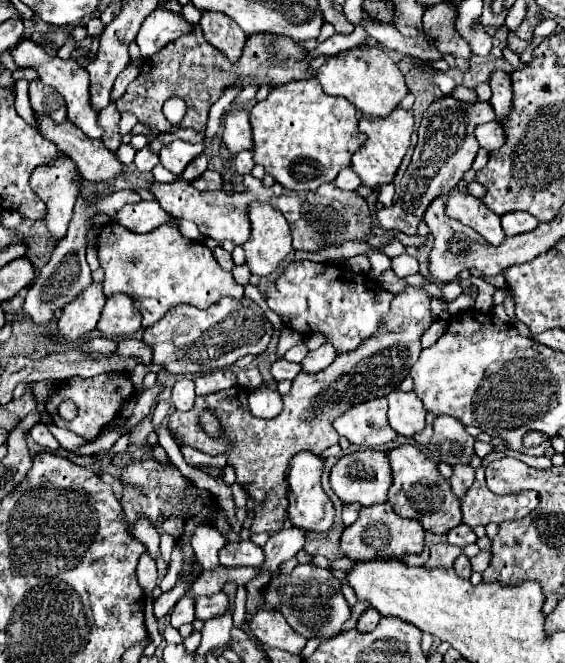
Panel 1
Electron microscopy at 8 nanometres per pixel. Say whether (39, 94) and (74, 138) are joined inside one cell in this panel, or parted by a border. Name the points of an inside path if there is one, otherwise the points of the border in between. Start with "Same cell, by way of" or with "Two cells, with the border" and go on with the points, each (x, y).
Two cells, with the border (35, 114), (50, 117), (56, 124), (62, 124), (62, 122), (66, 122), (66, 120), (68, 119)

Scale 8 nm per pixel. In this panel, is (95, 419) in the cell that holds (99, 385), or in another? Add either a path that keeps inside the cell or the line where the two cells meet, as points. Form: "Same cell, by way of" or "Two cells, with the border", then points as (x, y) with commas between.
Same cell, by way of (92, 401)

